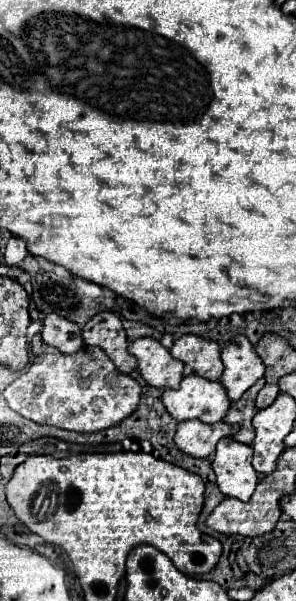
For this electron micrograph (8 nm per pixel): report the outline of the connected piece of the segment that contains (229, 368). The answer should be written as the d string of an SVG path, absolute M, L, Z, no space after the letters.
M236 335L222 349L222 363L224 375L220 381L224 383L230 401L238 401L244 391L248 391L260 377L264 377L266 369L246 335Z

